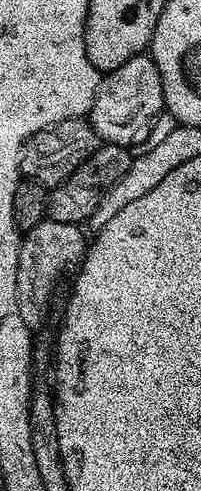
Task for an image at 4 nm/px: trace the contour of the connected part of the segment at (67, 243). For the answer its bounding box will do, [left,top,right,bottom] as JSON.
[16,219,86,327]

